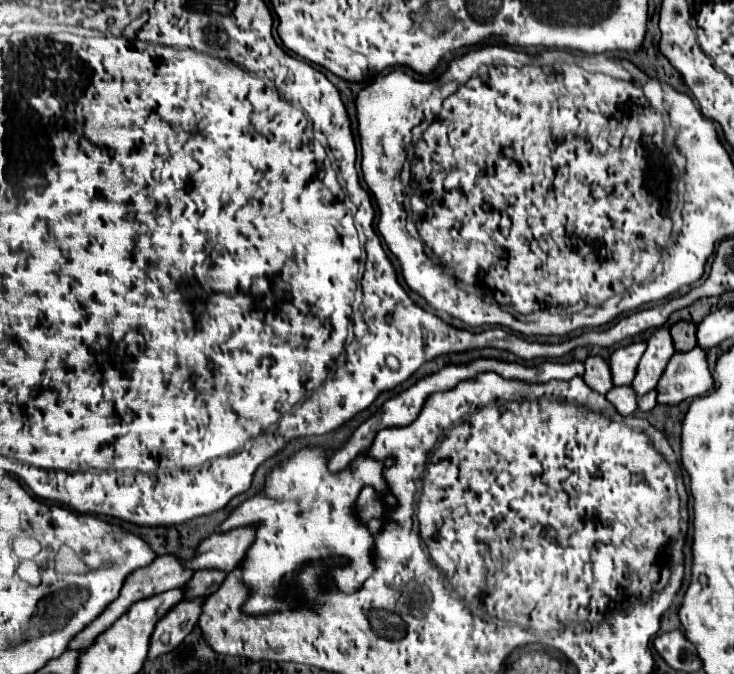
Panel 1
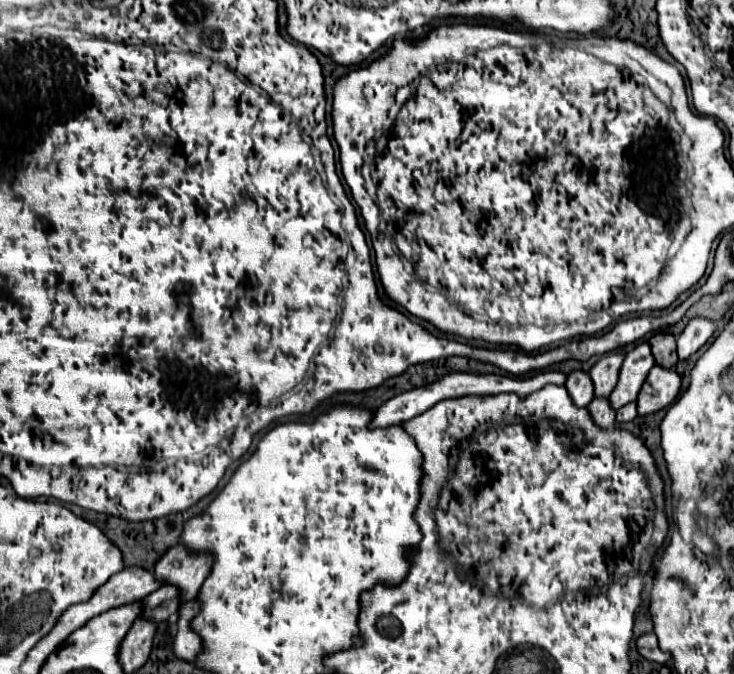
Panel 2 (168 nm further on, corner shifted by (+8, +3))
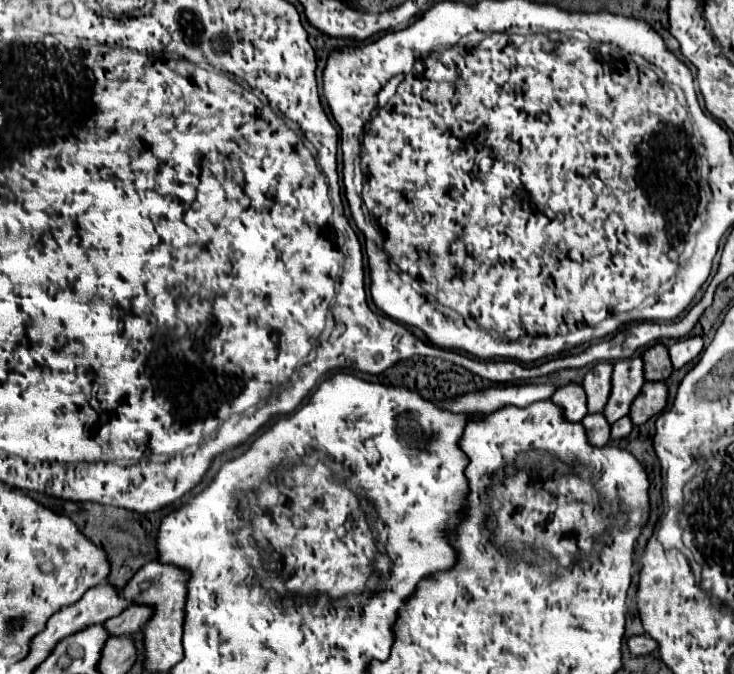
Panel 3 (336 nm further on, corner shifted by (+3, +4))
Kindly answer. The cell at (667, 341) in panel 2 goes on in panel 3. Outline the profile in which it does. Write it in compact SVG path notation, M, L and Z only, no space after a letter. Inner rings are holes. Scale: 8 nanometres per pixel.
M656 344L650 350L644 352L644 372L646 372L646 380L666 380L672 374L672 362L670 362L670 354L668 348L664 344Z

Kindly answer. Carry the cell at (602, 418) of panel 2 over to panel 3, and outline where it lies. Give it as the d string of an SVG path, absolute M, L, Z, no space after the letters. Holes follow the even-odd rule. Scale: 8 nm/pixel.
M602 412L586 414L582 424L584 424L584 428L588 432L588 440L592 440L592 444L606 446L610 442L610 424Z

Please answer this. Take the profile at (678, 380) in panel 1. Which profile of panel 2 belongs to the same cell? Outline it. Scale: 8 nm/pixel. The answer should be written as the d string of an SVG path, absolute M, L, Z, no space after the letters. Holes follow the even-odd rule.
M655 365L641 391L637 397L637 413L639 415L649 415L655 413L667 405L671 405L675 401L675 397L679 395L681 389L681 377L677 375L675 369L661 369L659 365Z

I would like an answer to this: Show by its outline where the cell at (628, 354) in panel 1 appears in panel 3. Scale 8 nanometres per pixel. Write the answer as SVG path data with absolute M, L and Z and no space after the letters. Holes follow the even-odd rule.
M600 362L584 376L584 390L588 396L588 412L602 412L604 404L610 396L610 380L612 380L612 364Z

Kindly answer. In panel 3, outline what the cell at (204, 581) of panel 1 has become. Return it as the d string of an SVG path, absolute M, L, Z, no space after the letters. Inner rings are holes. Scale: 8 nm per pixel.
M132 604L128 606L120 616L114 616L112 620L106 620L104 626L112 636L124 636L134 634L146 626L146 622L152 618L154 608L146 604Z

